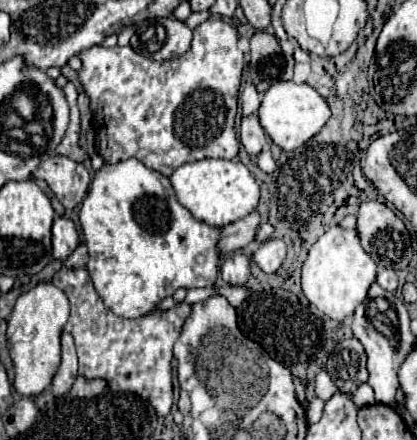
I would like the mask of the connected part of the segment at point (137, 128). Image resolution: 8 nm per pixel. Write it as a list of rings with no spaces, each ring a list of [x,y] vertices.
[[[210,17],[194,29],[194,39],[190,51],[180,57],[166,61],[154,61],[136,53],[130,45],[102,47],[94,45],[78,53],[82,59],[82,69],[78,77],[86,95],[90,97],[90,107],[94,113],[94,125],[98,133],[98,153],[106,163],[126,161],[136,157],[146,167],[170,177],[174,169],[184,163],[200,159],[234,159],[238,155],[240,143],[236,139],[236,111],[238,111],[238,89],[244,69],[244,53],[238,49],[238,31],[234,25],[222,21],[220,17]]]

